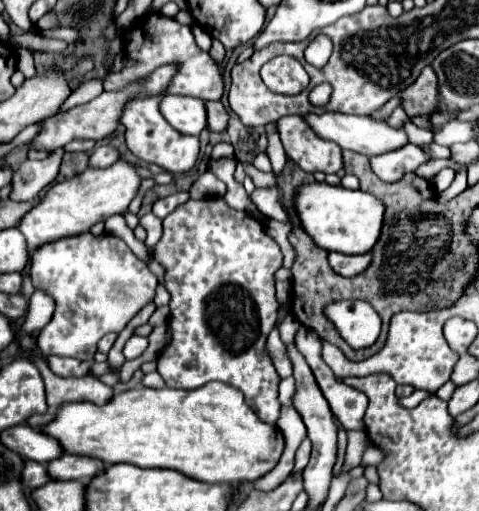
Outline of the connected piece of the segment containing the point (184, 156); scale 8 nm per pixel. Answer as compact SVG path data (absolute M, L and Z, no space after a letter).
M135 98L129 102L123 110L121 124L125 126L125 142L127 148L139 158L139 160L151 160L153 164L169 170L171 174L181 174L193 168L199 156L199 138L191 138L185 134L179 134L175 128L167 126L163 116L159 114L159 98Z

